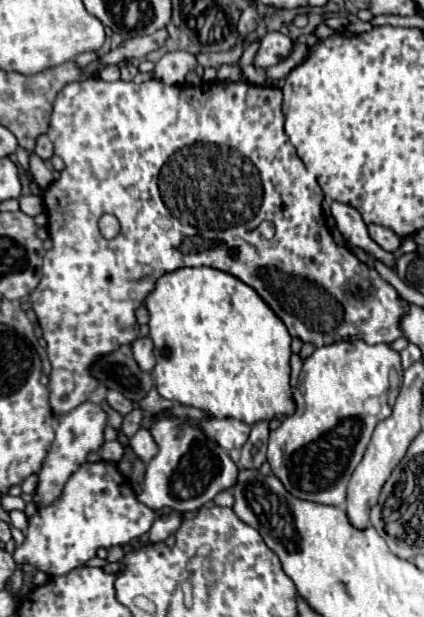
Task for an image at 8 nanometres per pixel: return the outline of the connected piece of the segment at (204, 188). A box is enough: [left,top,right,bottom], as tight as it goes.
[31,78,407,414]

